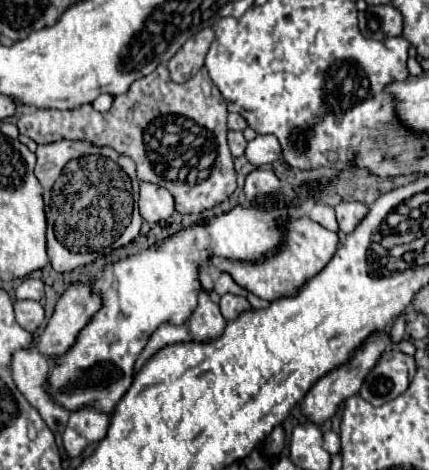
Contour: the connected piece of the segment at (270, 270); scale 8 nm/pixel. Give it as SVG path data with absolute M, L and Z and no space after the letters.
M299 217L295 221L289 221L287 225L287 241L281 247L279 253L275 253L273 257L261 261L261 263L243 263L243 261L227 261L227 259L211 259L211 265L215 265L219 271L227 271L233 275L233 279L245 287L247 291L255 293L261 299L267 301L277 301L281 297L291 297L295 295L305 281L309 281L311 277L315 277L325 265L327 261L335 255L337 245L339 245L339 237L337 233L321 227L319 223L307 219L307 217Z

